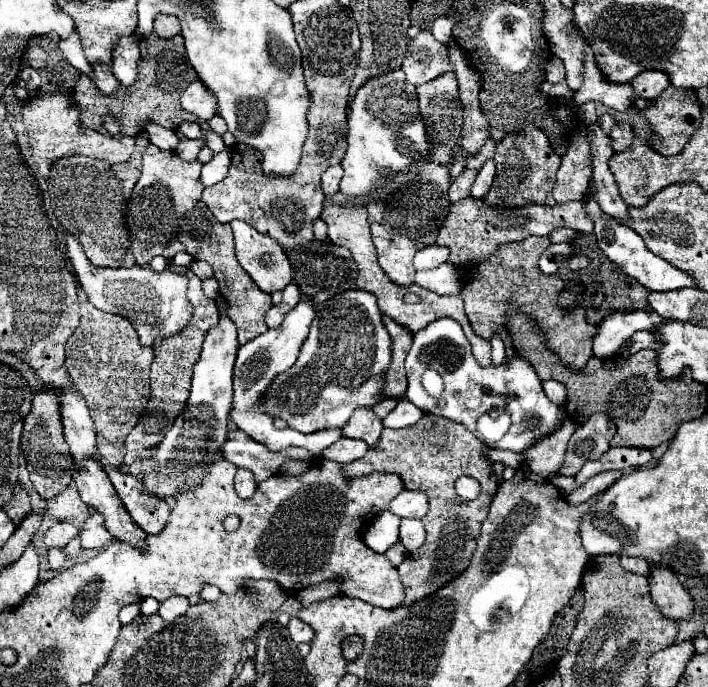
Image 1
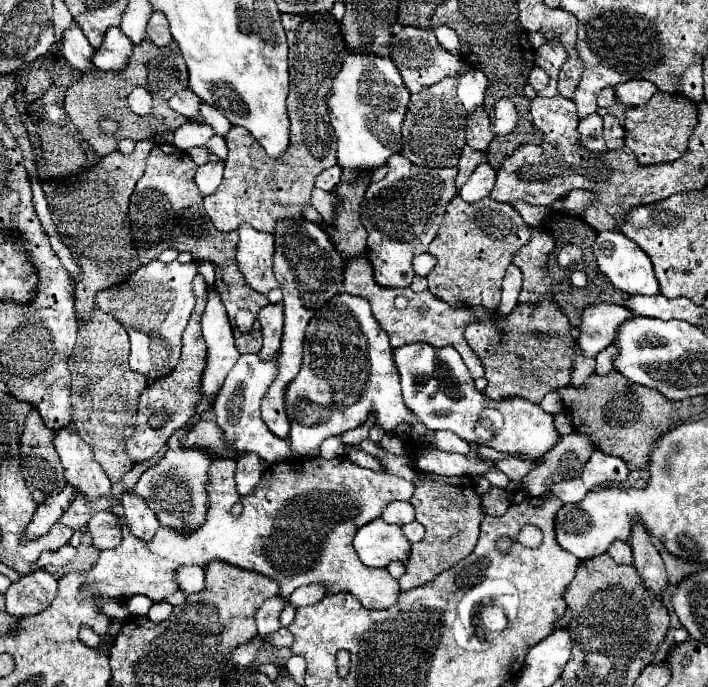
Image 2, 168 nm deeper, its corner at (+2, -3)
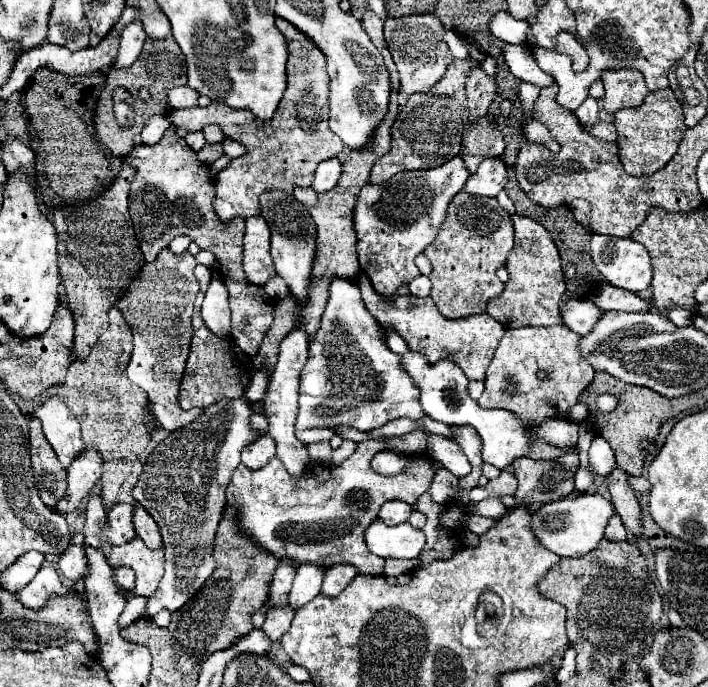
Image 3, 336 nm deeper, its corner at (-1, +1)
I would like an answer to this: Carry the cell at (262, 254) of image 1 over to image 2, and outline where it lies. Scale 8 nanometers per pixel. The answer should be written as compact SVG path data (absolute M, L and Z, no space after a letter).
M251 225L239 227L239 245L237 245L237 263L245 281L253 291L267 295L277 287L277 279L273 275L273 251L275 239L271 233L261 233Z

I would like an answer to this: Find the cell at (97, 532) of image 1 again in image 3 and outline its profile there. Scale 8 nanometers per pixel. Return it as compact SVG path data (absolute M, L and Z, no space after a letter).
M116 503L108 511L108 543L110 545L122 545L128 543L134 537L134 525L132 525L132 505Z

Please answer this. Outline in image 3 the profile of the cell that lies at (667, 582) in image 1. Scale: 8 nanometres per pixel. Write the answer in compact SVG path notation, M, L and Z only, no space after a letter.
M616 467L612 475L608 475L610 499L616 507L616 513L622 517L626 531L630 531L632 535L636 535L636 539L640 539L644 535L642 533L644 529L642 529L642 517L640 517L640 503L638 503L634 491L630 489L626 477L628 475L620 467Z

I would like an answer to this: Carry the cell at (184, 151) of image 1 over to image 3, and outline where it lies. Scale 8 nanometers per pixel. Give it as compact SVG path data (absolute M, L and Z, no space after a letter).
M176 87L168 93L168 101L174 109L186 109L186 107L196 107L198 105L198 93L190 87Z

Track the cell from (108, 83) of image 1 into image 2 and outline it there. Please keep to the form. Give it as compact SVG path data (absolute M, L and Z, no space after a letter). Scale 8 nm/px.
M77 23L71 25L71 29L67 29L63 33L63 39L57 43L61 47L63 57L67 59L67 63L79 71L89 71L93 69L91 57L95 53L95 49L89 45L87 37L83 35L83 31L77 27Z

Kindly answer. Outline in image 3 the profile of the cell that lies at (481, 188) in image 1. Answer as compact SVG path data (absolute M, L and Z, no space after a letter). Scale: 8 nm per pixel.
M484 159L476 173L472 173L464 185L464 191L482 197L496 197L508 181L506 165L500 159Z

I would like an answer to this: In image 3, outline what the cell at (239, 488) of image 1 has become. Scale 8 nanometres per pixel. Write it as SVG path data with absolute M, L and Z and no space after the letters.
M262 435L262 437L256 439L252 445L248 445L246 449L242 449L242 463L244 463L248 469L258 471L258 469L262 469L274 455L276 455L276 443L272 441L272 437Z

